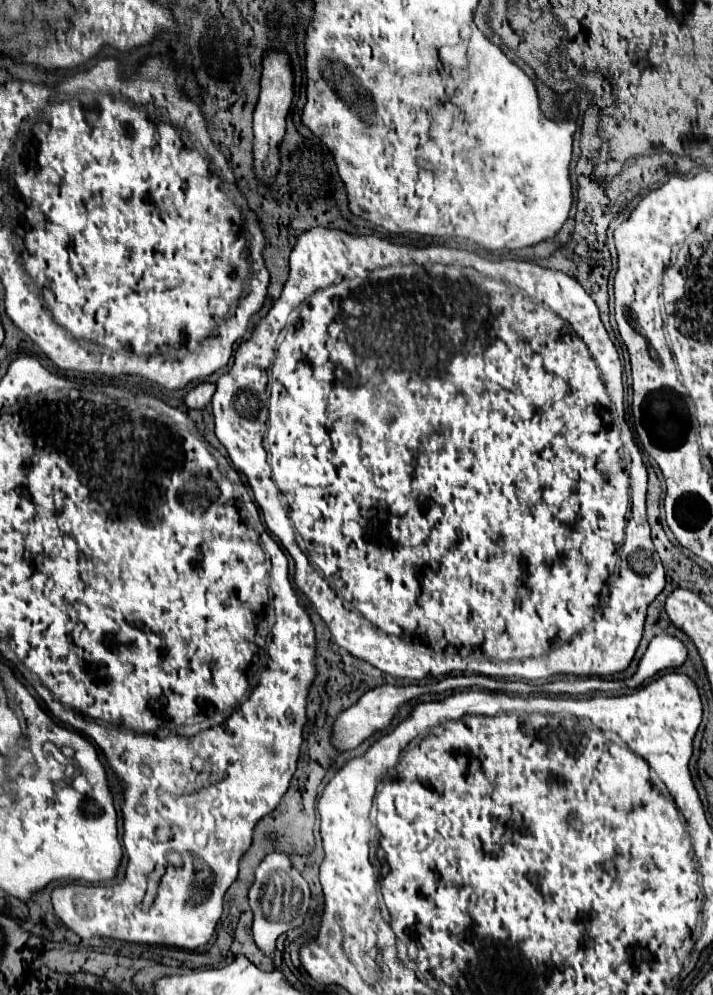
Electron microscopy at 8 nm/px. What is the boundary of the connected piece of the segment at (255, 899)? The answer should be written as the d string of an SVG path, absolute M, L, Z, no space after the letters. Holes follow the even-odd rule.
M272 852L256 866L254 882L248 890L248 902L253 914L252 937L262 954L274 958L274 950L276 950L274 944L278 936L286 934L290 928L302 926L304 916L308 912L308 900L310 900L308 884L302 878L302 874L292 868L286 854ZM266 892L268 898L272 898L272 902L266 902Z

